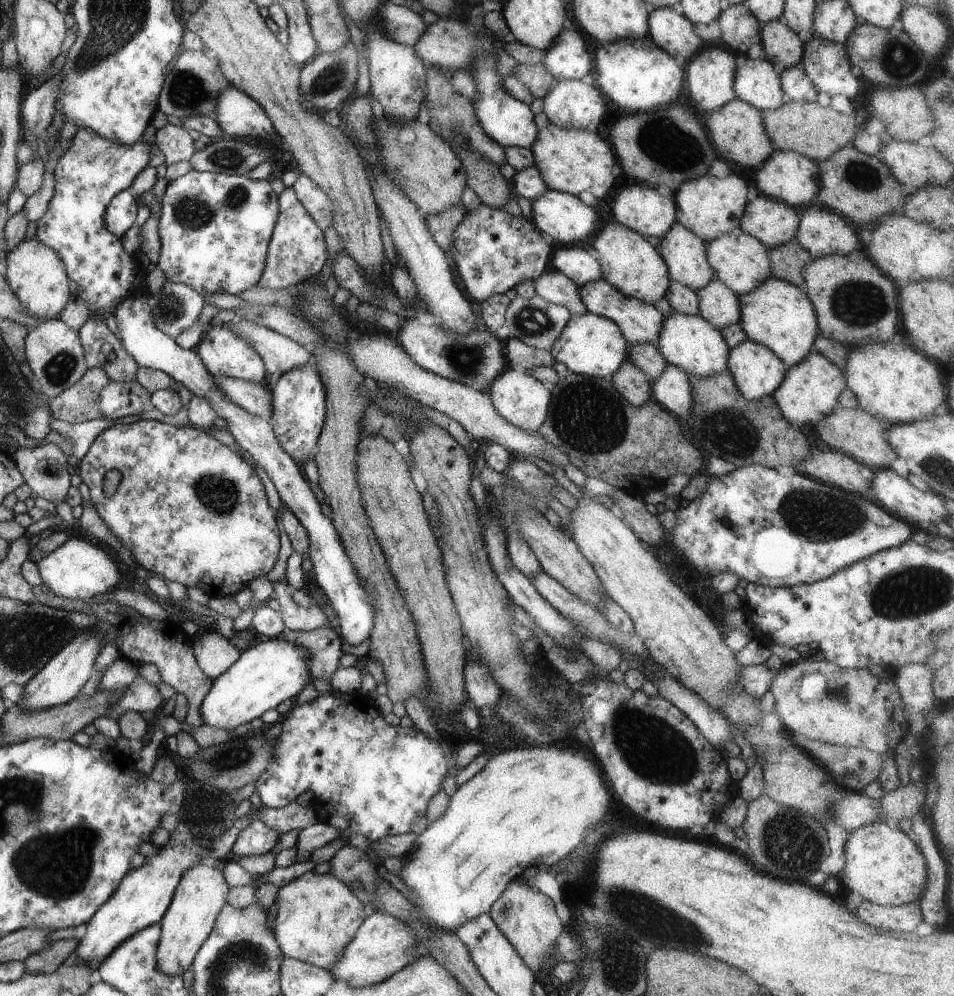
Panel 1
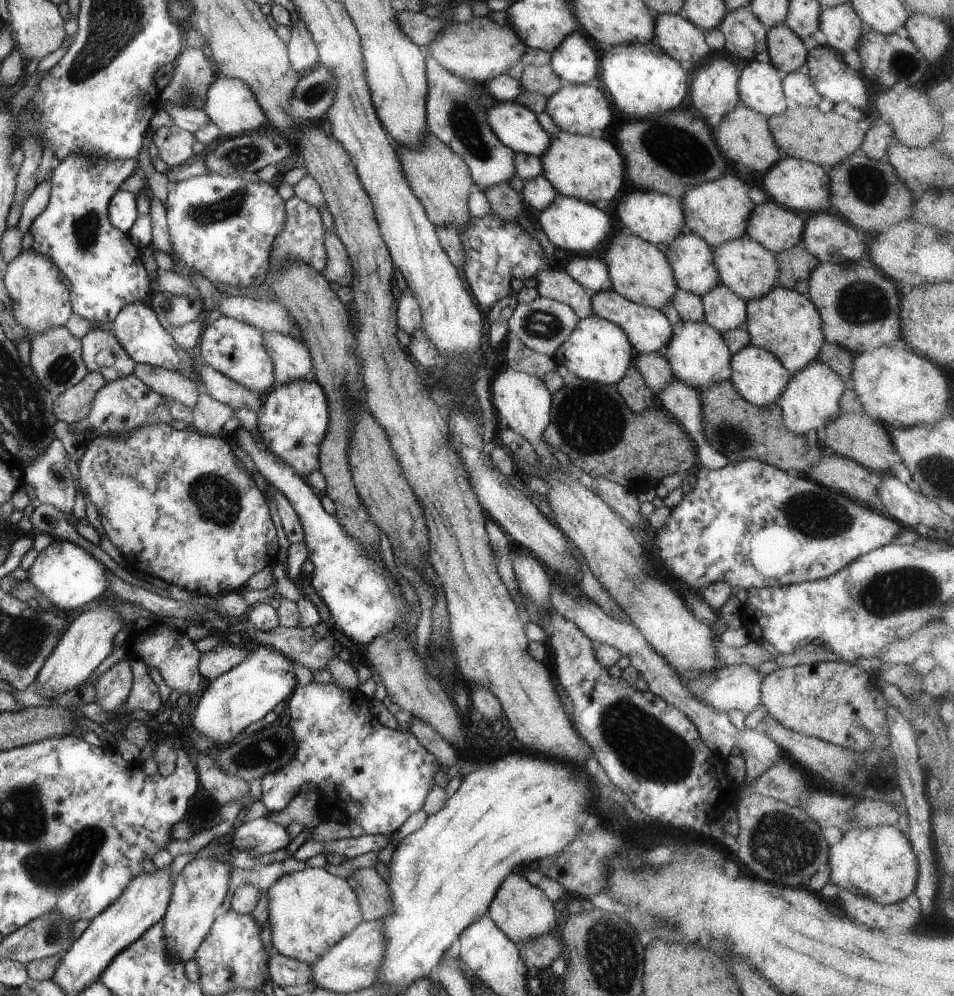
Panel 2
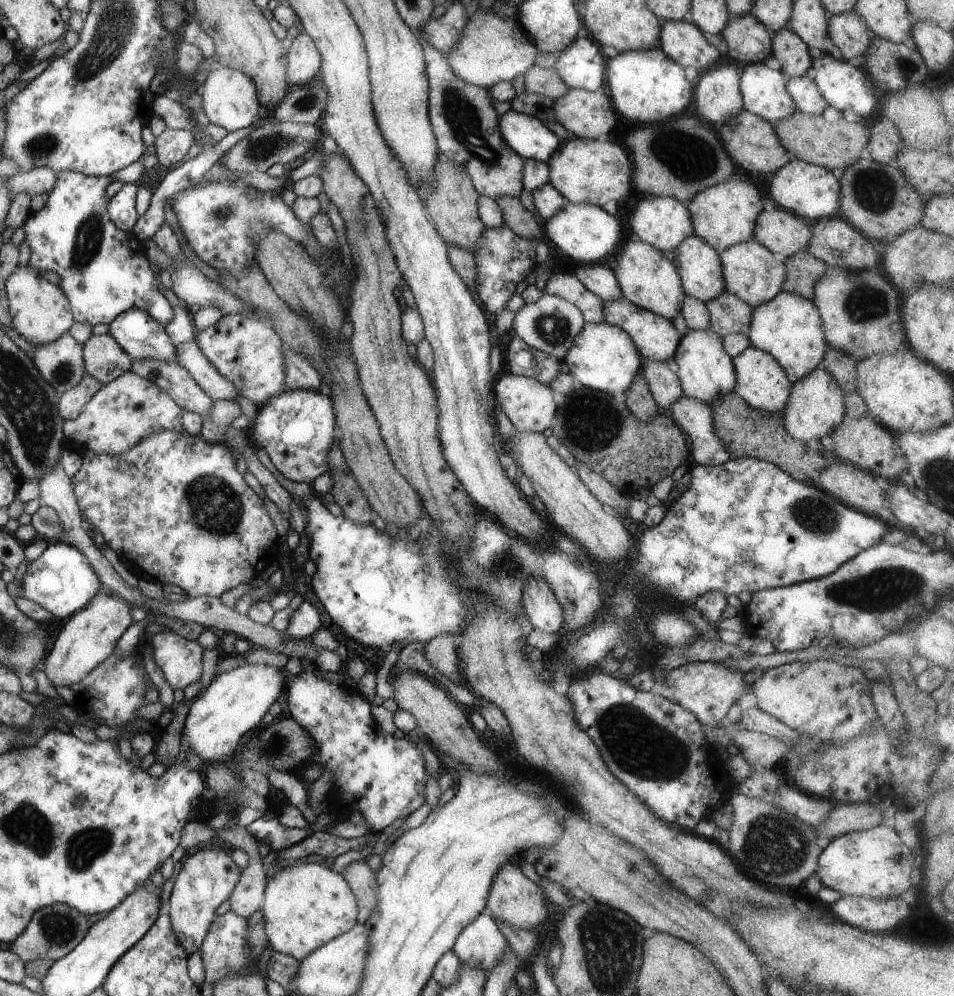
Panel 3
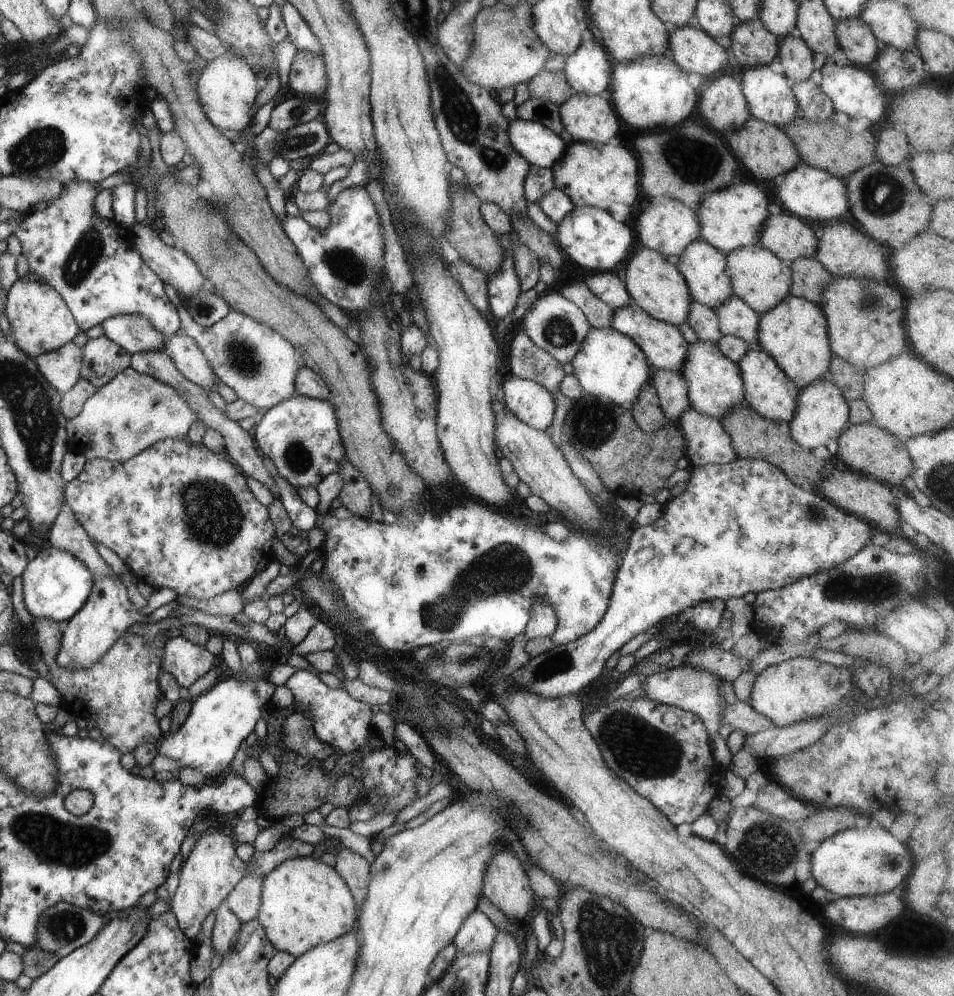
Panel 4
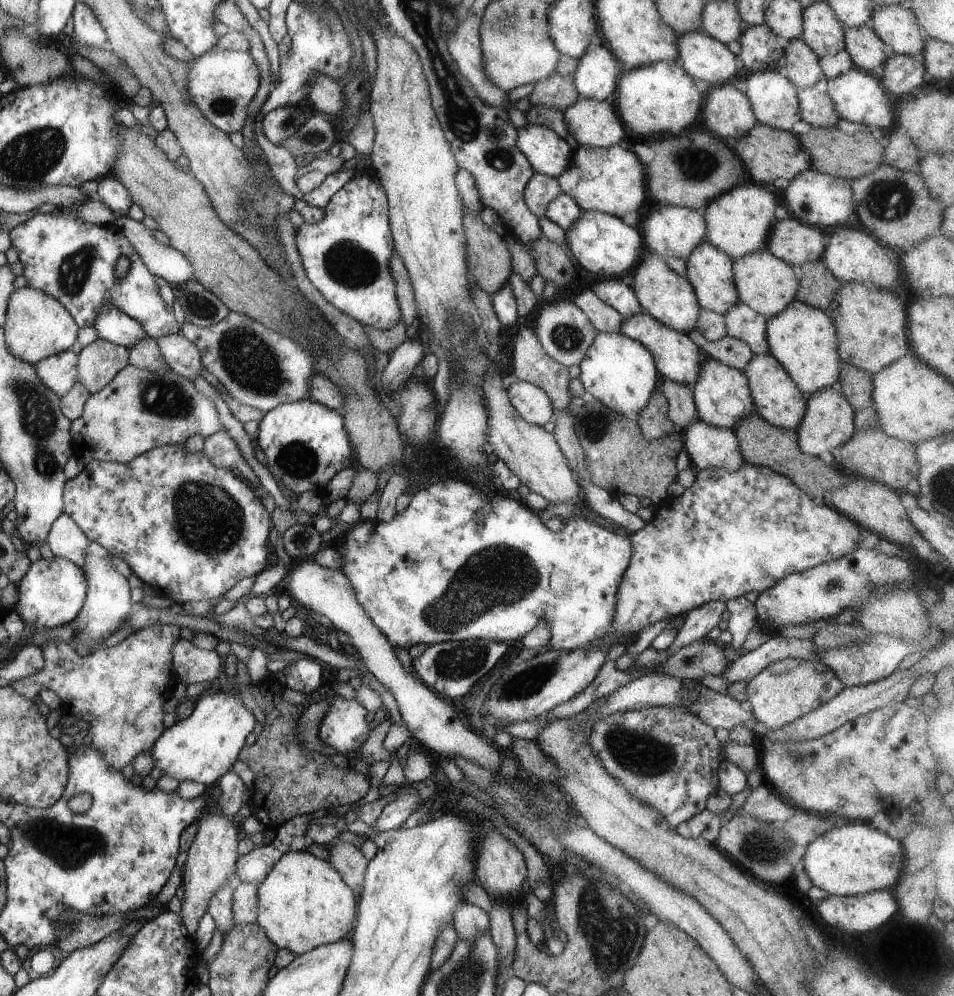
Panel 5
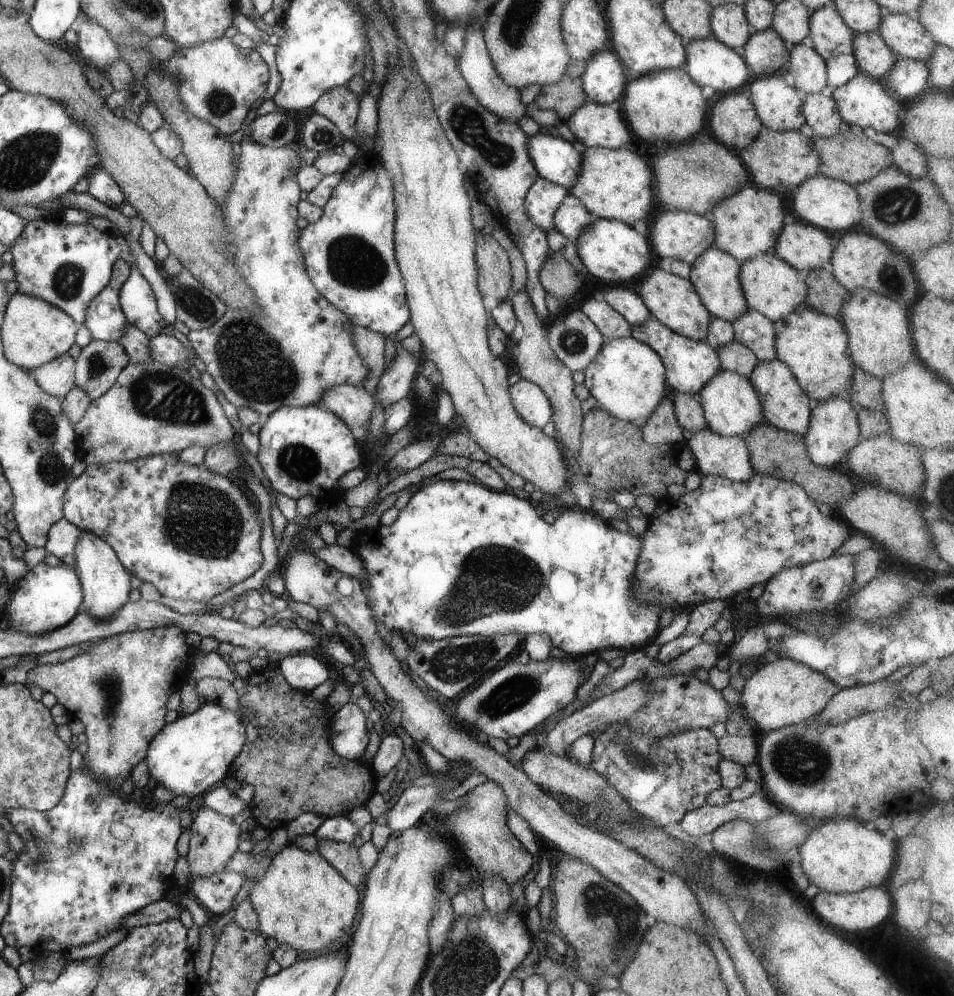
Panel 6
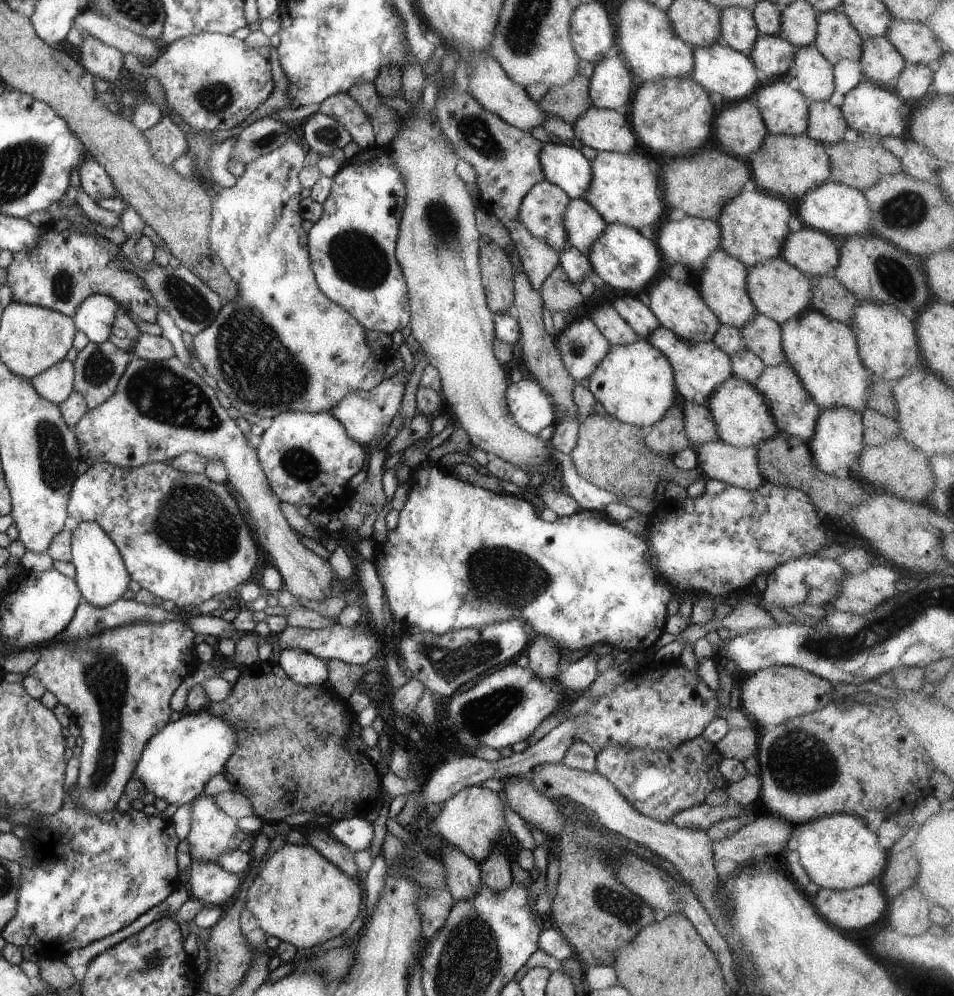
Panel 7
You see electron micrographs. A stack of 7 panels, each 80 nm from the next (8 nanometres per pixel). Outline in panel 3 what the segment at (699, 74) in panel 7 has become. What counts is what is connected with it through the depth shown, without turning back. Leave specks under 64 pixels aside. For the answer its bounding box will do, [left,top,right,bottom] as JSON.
[658,19,723,74]

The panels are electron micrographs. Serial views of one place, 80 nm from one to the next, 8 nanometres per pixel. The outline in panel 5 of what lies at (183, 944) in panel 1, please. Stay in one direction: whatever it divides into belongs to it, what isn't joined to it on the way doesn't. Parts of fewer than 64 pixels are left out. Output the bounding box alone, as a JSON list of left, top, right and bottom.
[180,814,239,937]

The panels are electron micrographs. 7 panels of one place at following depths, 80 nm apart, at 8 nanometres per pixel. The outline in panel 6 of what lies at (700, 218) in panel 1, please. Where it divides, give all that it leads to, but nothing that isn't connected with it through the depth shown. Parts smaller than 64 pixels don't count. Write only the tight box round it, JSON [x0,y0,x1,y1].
[708,184,787,263]

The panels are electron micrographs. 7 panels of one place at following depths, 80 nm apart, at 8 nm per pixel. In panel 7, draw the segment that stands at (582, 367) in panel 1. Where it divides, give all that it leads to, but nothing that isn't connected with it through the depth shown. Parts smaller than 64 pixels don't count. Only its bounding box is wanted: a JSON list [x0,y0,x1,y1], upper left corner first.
[588,338,680,431]

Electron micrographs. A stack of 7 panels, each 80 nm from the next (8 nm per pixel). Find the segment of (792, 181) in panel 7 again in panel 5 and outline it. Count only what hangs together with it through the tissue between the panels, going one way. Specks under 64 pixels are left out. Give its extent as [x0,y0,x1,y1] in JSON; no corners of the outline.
[731,123,812,184]

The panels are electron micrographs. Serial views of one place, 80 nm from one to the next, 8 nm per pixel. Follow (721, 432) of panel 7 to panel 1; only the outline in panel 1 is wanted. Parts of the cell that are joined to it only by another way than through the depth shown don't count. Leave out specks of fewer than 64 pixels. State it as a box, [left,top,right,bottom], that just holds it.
[656,311,729,376]

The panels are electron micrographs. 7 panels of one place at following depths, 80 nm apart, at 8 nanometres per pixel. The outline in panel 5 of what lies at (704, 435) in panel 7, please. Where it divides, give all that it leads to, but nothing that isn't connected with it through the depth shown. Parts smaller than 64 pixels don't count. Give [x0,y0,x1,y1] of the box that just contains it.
[658,377,700,432]

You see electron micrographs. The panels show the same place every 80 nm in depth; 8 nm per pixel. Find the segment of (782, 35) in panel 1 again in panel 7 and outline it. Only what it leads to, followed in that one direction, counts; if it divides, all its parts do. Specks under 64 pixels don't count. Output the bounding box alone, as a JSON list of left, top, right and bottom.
[790,46,833,101]

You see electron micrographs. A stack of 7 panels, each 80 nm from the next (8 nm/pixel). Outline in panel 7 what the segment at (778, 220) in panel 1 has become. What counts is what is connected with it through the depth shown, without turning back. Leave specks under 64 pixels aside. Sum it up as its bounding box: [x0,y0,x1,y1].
[780,226,840,277]

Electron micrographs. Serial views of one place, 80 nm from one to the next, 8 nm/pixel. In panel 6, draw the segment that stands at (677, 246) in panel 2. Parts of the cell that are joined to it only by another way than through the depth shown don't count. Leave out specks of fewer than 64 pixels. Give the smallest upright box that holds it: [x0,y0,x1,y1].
[686,246,748,322]

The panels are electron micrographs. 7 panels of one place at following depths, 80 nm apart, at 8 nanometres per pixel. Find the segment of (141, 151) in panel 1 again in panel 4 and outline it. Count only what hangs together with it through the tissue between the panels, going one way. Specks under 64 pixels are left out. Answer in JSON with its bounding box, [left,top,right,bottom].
[13,181,181,336]

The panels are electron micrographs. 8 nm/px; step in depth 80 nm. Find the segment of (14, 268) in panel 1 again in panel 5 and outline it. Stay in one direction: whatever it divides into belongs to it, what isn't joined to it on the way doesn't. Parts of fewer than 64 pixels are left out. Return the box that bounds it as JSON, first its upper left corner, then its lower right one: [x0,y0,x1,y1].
[3,285,78,365]

